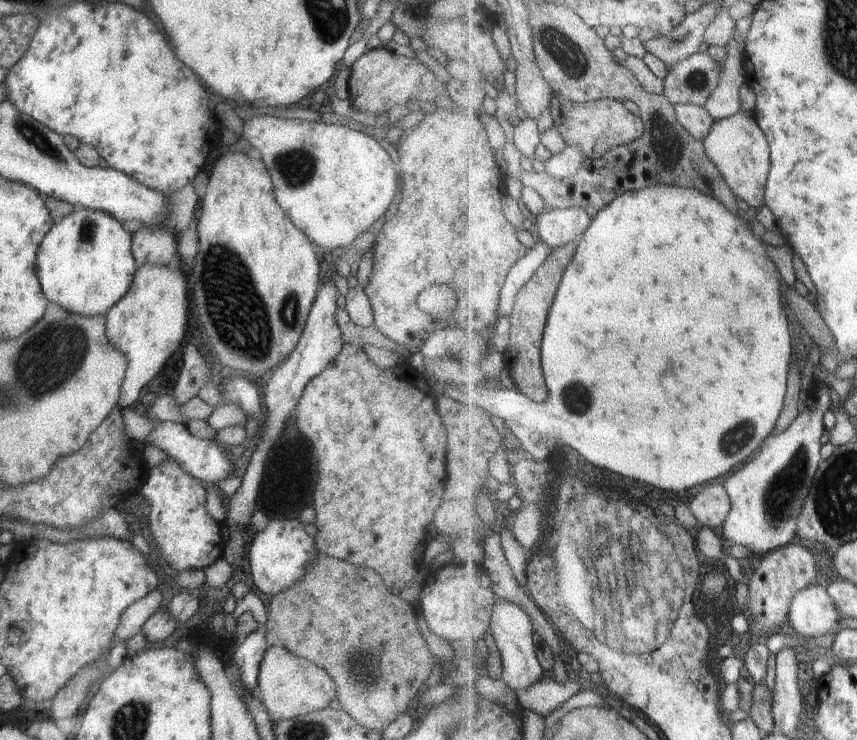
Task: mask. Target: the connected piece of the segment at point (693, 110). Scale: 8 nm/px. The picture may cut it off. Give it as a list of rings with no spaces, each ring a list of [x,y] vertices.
[[[681,103],[675,106],[676,115],[683,128],[697,140],[704,141],[715,124],[715,117],[702,105]]]

